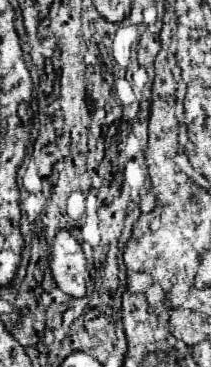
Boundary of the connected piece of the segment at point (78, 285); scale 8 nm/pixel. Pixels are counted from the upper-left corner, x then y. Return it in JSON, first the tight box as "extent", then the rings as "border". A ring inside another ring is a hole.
{"extent":[50,229,88,297],"border":[[[68,229],[56,233],[50,251],[50,271],[56,285],[70,297],[86,295],[88,263],[80,243],[70,235]]]}

